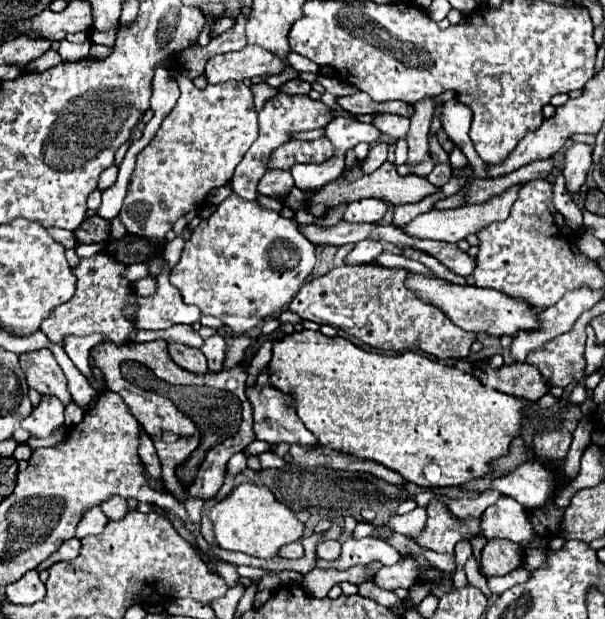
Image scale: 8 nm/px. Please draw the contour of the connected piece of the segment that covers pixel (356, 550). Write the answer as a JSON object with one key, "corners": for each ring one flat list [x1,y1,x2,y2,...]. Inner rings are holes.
{"corners":[[348,538,342,544,342,556,336,562,326,562,318,560,318,568,350,568,354,564,370,564,370,562,380,562,382,566,392,566,398,562,402,556,398,550,388,546,384,540,374,540,374,538,362,538,354,540]]}

